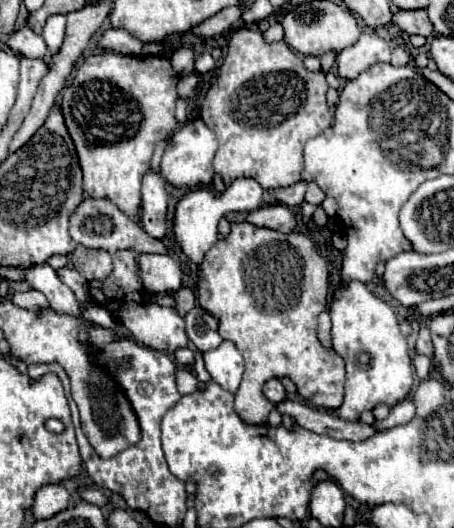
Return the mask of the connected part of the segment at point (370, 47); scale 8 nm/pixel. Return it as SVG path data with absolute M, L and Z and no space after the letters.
M363 31L357 43L345 47L337 55L339 75L343 79L355 79L361 71L369 69L373 63L389 61L389 57L391 57L389 43L373 31Z

